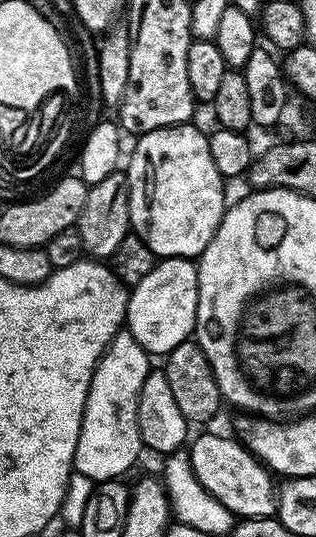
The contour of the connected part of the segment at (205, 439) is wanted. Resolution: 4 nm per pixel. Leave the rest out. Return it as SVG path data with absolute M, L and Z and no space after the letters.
M200 435L191 440L187 448L188 460L194 469L194 477L202 481L202 487L230 513L240 519L270 519L276 515L278 483L269 471L239 438L223 439L220 435Z

